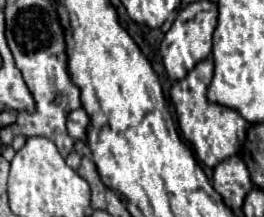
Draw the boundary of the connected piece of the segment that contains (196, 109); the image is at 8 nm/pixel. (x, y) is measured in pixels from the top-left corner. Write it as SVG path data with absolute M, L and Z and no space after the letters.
M206 58L200 64L196 64L194 70L188 72L188 76L184 80L174 84L172 92L170 92L182 136L192 144L196 158L210 168L214 168L222 160L238 154L238 150L242 148L242 142L246 138L246 130L248 130L248 122L236 110L218 106L218 104L210 104L206 100L206 90L212 80L212 72L214 72L214 64L210 58Z

